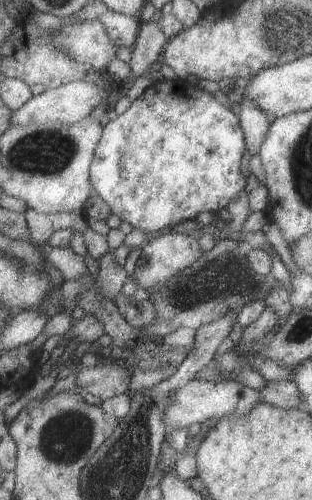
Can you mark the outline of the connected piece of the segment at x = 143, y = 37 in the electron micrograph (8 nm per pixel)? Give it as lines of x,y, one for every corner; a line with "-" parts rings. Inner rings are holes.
140,21
140,30
132,47
131,61
128,63
133,76
151,73
151,65
159,59
167,43
168,37
161,31
160,21

